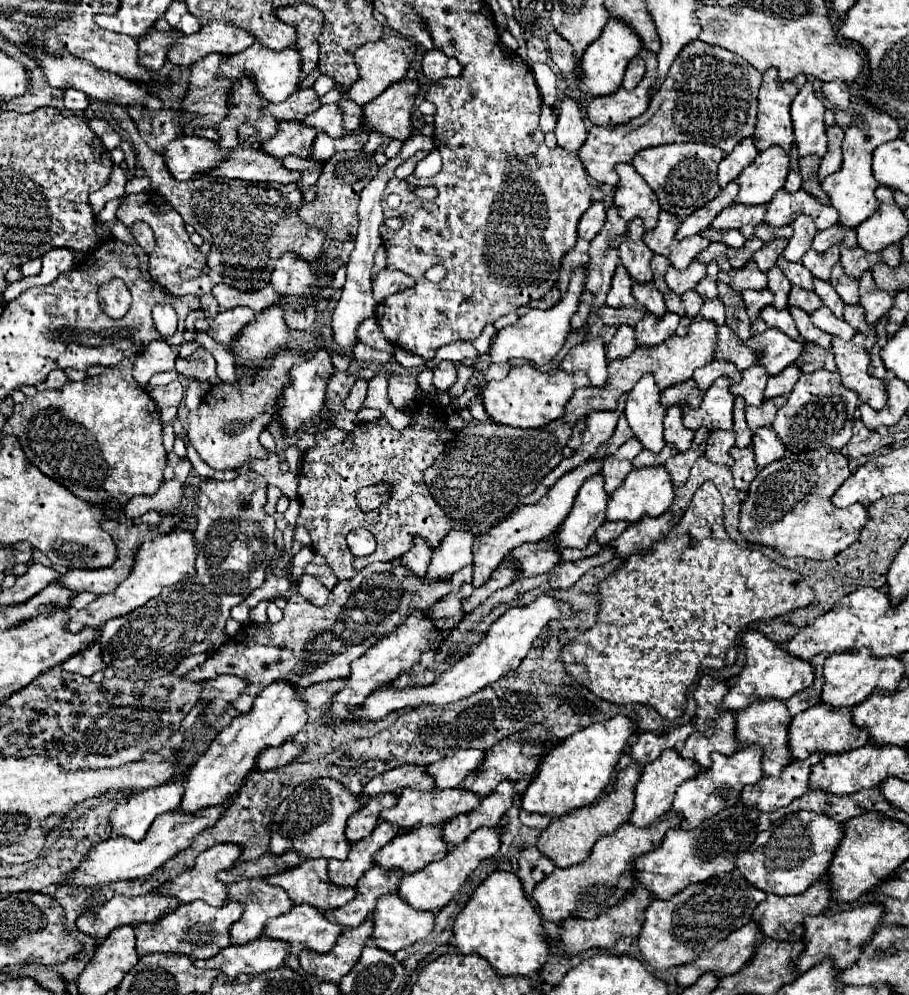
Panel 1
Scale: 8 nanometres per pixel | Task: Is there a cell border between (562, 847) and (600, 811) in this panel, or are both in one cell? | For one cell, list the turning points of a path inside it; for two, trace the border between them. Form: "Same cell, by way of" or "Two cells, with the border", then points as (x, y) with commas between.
Same cell, by way of (566, 843)

